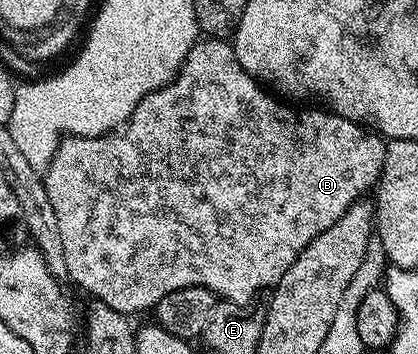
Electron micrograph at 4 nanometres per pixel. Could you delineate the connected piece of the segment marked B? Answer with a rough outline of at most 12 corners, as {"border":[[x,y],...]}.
{"border":[[202,38],[41,179],[125,314],[273,289],[386,140]]}

